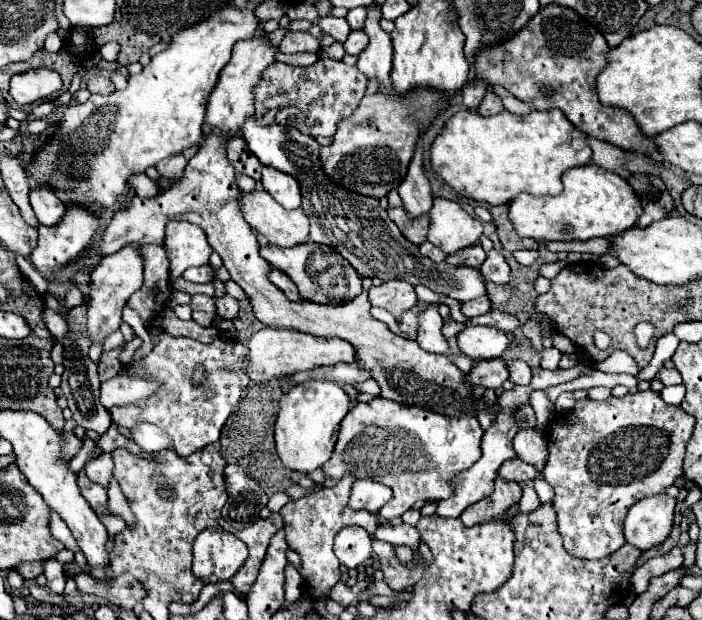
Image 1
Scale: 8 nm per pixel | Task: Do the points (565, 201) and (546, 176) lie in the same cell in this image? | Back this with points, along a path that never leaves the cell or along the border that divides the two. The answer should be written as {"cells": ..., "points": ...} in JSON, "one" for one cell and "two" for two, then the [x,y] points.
{"cells":"two","points":[[508,204],[508,202],[511,202],[523,191],[536,196],[558,195],[563,191],[562,176],[565,174],[565,171],[592,164]]}

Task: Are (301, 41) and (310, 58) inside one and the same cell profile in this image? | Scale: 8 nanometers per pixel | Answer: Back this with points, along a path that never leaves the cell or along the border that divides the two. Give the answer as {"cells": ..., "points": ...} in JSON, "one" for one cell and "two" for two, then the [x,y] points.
{"cells":"two","points":[[279,51],[281,51],[282,53],[286,53],[286,55],[294,55],[295,53],[300,52],[318,53]]}

